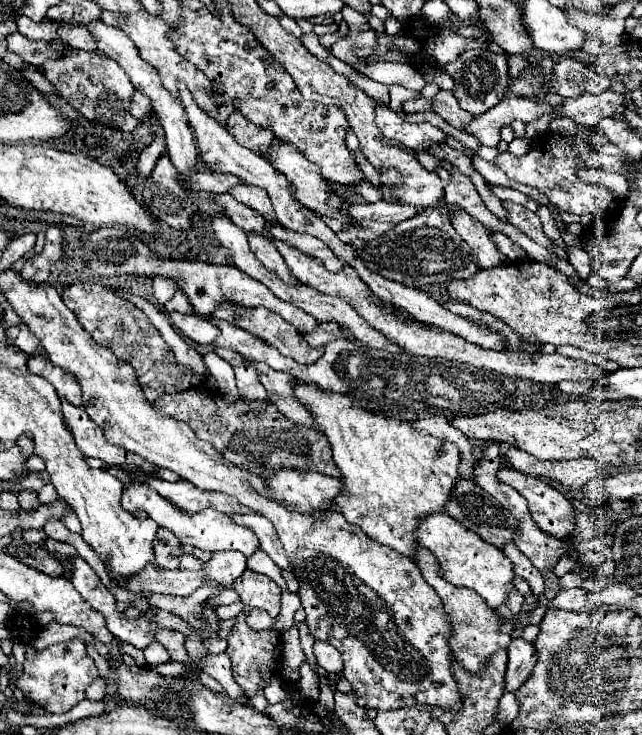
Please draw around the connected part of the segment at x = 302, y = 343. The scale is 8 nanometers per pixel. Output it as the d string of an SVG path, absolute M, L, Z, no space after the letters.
M239 307L235 309L235 327L243 327L251 335L267 341L281 355L293 357L297 363L315 363L323 355L323 347L309 347L303 335L283 317L259 307Z

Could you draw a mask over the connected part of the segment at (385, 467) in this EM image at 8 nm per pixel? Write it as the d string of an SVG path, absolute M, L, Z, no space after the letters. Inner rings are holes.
M293 379L293 389L297 401L313 415L315 425L327 435L329 447L333 449L333 461L341 473L341 495L337 497L337 509L343 517L359 525L371 539L381 545L403 553L405 557L413 557L415 549L415 527L429 513L443 513L443 505L449 501L449 493L459 479L459 449L449 441L441 441L425 431L417 431L409 421L397 417L383 417L381 413L371 413L371 409L363 409L357 401L351 401L347 395L327 393L319 389L315 383Z

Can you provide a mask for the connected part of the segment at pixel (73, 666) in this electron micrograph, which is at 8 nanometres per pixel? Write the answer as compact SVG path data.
M15 611L7 623L15 627L15 637L25 645L25 657L27 657L23 663L25 671L17 679L17 687L31 703L43 707L47 713L67 713L81 699L85 699L85 687L97 677L97 669L93 659L87 655L85 643L81 639L71 639L65 643L45 647L43 651L37 651L33 647L37 639L37 625L33 625L35 623L33 615Z

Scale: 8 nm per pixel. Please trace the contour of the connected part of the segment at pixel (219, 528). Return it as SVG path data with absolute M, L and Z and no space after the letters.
M135 479L129 481L129 485L124 488L121 505L129 513L143 509L157 525L167 527L169 531L175 533L175 537L181 543L191 545L191 547L209 549L209 551L241 551L245 557L251 557L259 549L259 543L255 541L255 533L251 533L251 529L247 529L247 527L235 525L235 521L231 521L229 515L219 513L215 509L205 509L195 515L179 511L169 501L163 501L163 497L159 497L159 493L155 493L145 481L135 481Z

